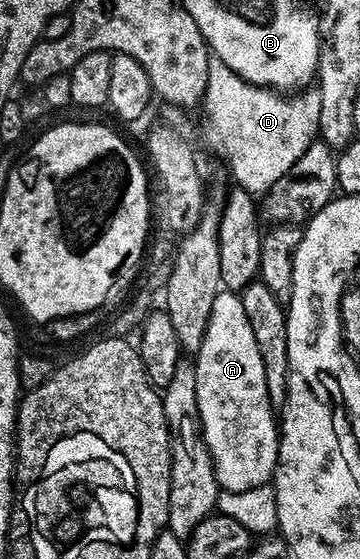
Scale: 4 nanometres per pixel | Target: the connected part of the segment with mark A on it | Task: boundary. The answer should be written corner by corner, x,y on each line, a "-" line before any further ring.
221,291
214,299
214,307
210,307
210,319
206,323
206,333
202,335
202,347
198,347
194,355
194,364
198,379
196,394
200,430
204,433
204,442
212,456
214,475
221,490
250,491
250,487
269,484
276,472
276,456
280,446
278,417
266,391
266,367
258,352
258,342
254,340
250,319
246,319
239,292

